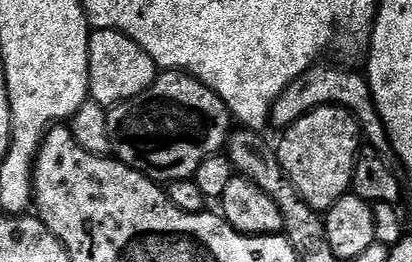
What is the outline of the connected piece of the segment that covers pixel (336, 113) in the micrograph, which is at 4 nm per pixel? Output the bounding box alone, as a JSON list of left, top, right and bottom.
[276,107,360,211]

